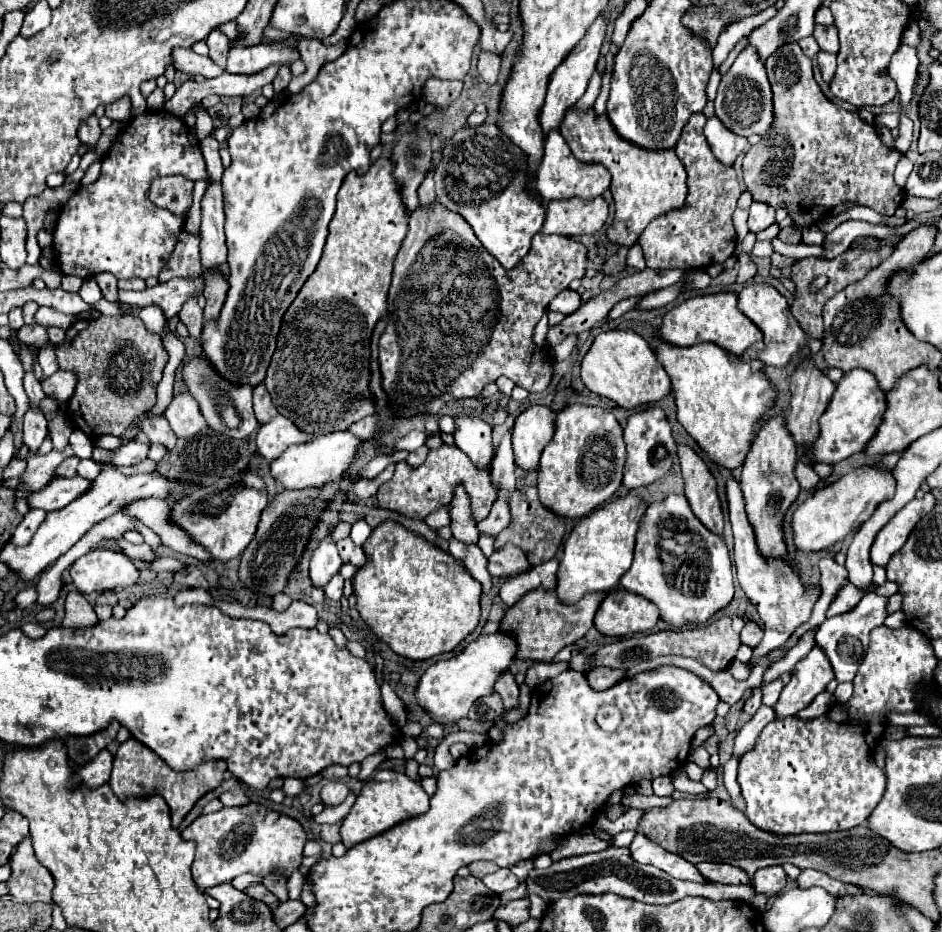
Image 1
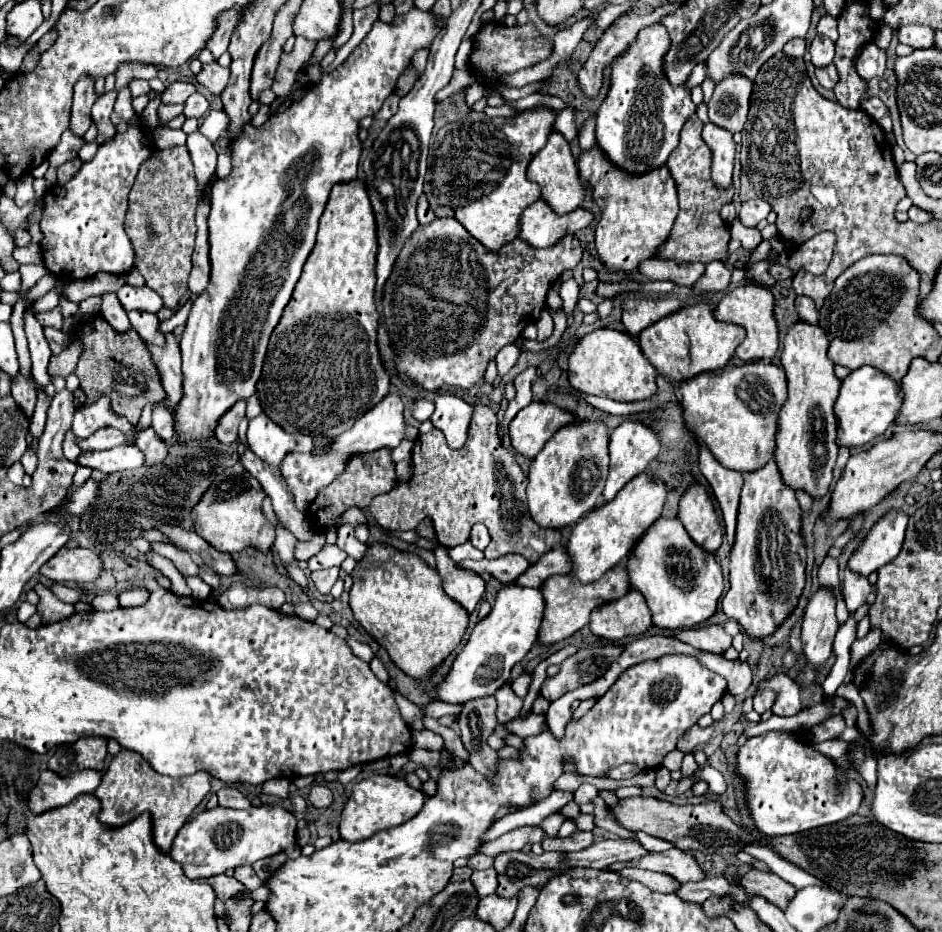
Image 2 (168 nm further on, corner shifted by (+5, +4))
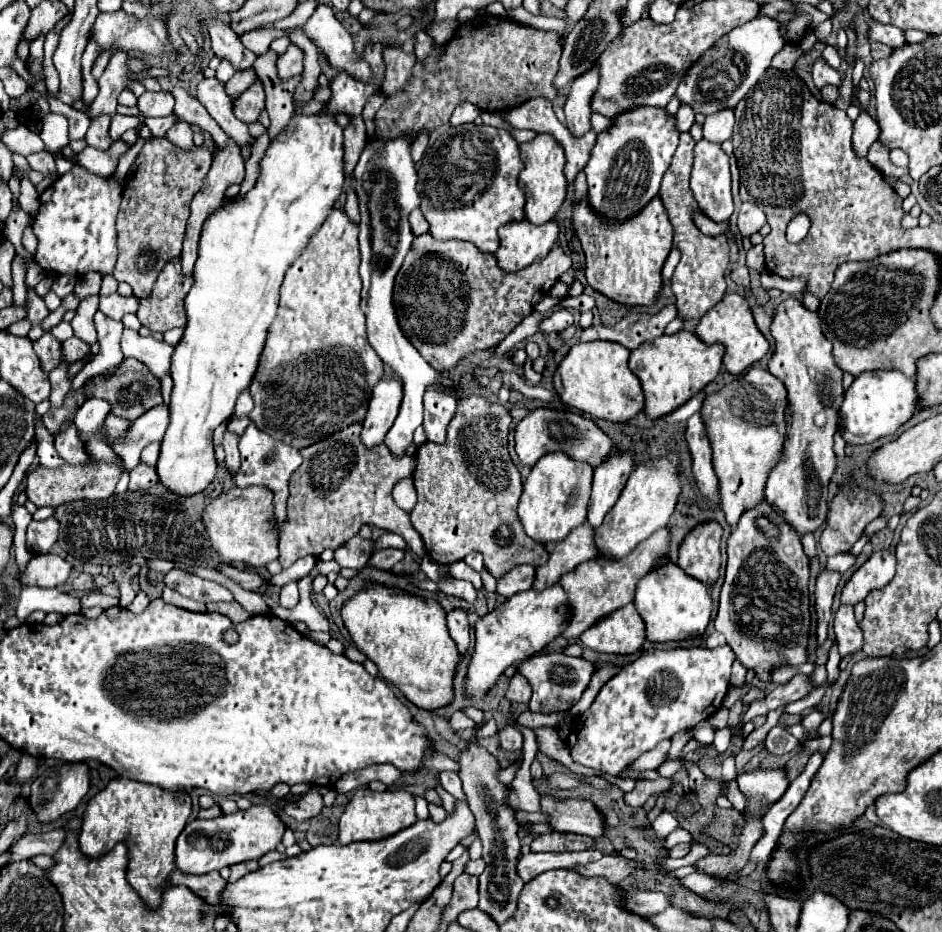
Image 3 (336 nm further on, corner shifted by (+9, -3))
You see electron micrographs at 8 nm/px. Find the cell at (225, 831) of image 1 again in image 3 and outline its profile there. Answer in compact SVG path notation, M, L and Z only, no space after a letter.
M251 805L245 811L231 815L219 815L215 819L195 819L189 821L177 839L175 865L183 873L203 875L209 871L219 871L241 861L259 859L267 851L273 851L285 833L283 821L267 805Z

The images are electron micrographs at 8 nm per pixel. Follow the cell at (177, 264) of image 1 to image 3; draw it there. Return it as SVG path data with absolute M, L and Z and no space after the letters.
M165 137L145 141L141 153L135 157L125 177L123 201L117 213L119 257L113 269L113 277L129 283L135 297L149 295L163 265L173 257L179 257L189 219L189 205L201 189L209 167L211 151L207 147L179 149Z

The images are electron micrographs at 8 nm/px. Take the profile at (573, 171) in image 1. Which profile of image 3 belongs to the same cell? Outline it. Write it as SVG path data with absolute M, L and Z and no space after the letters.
M537 135L529 143L521 143L523 171L519 173L519 187L525 193L525 219L533 225L543 225L553 219L567 195L567 181L563 175L565 151L561 143L549 135Z

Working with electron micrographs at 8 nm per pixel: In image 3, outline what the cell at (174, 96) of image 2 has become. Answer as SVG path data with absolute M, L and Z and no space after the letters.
M145 91L137 99L137 109L139 109L139 115L143 117L165 117L173 113L173 103L175 99L167 91L159 91L159 93Z

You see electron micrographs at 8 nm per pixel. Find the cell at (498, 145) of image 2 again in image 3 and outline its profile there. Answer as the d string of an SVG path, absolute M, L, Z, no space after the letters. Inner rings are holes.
M473 123L461 127L449 127L449 131L435 141L435 145L427 147L423 159L417 163L417 175L419 175L417 191L421 195L419 209L423 211L423 217L429 221L429 233L439 241L449 241L449 239L471 241L479 251L495 253L499 249L497 229L505 223L521 221L525 215L523 213L525 195L517 185L517 175L521 169L523 161L519 157L519 143L507 131ZM449 167L465 167L465 169L449 183L449 177L445 175L445 169Z

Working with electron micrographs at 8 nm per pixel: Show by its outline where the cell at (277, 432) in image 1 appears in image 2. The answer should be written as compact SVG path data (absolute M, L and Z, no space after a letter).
M259 414L249 420L247 430L249 448L265 462L279 466L283 456L297 450L309 452L313 450L313 438L307 434L289 434L281 426L277 426L267 414Z

